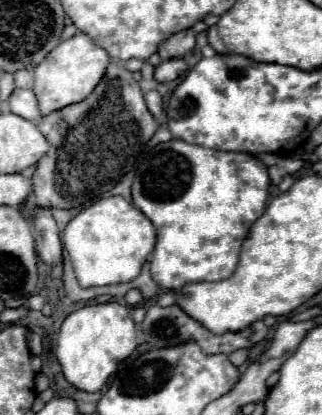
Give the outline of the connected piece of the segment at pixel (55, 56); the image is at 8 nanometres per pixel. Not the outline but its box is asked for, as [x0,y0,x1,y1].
[33,33,109,117]

